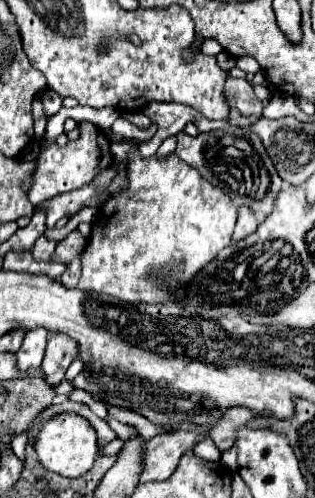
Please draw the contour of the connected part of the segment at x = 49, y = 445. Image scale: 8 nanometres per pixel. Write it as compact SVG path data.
M67 411L49 421L43 421L41 429L37 433L37 439L33 443L33 449L37 453L39 463L45 469L55 471L63 477L81 477L83 473L87 473L97 457L97 451L99 451L95 429L73 411Z

